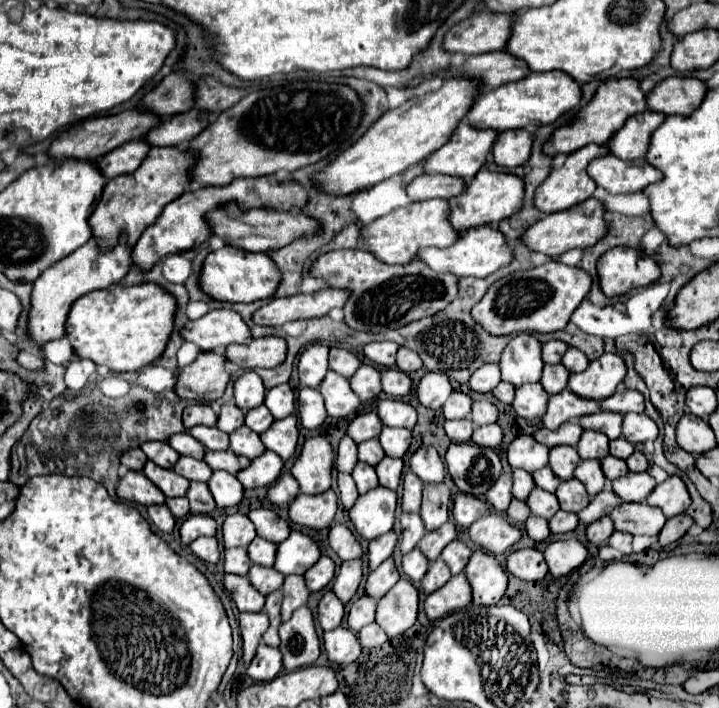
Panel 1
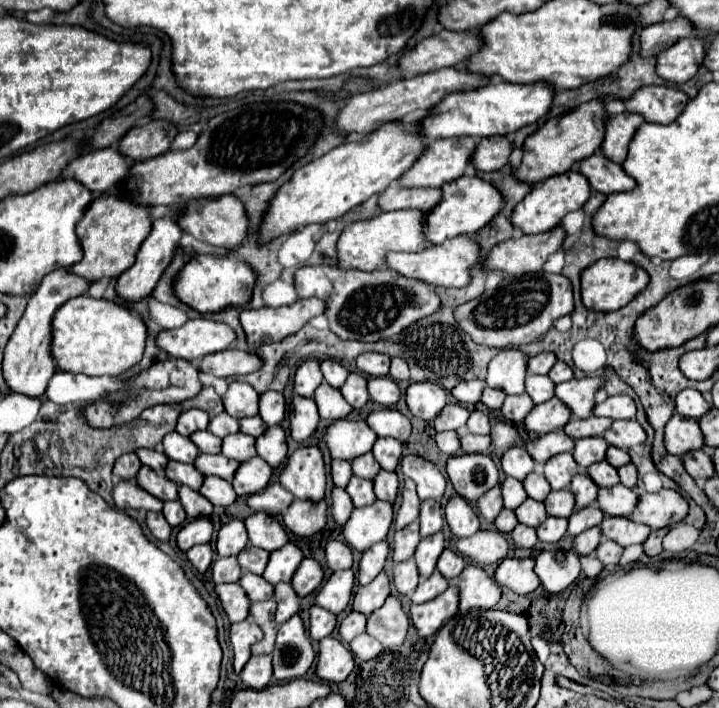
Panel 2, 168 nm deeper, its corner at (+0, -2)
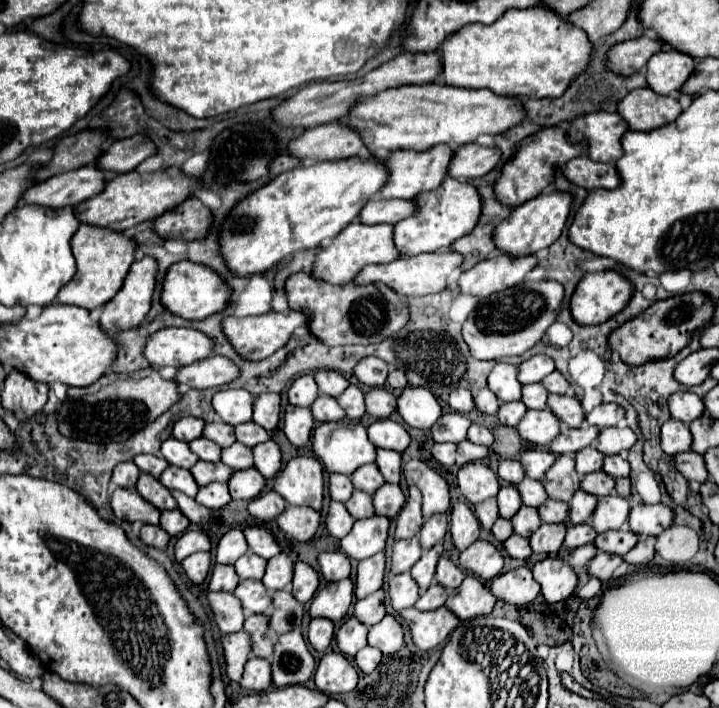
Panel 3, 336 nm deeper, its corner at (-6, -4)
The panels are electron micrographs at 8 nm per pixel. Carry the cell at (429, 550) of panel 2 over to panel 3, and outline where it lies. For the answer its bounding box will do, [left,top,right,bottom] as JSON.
[411,543,443,593]

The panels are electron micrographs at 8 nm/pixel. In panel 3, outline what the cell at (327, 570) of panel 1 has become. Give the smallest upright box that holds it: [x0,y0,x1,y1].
[293,563,319,603]

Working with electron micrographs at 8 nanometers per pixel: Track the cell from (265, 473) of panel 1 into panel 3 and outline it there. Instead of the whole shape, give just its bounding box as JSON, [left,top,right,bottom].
[227,467,265,501]

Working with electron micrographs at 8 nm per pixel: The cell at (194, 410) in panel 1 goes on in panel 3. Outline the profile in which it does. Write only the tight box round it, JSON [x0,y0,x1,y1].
[173,417,205,443]

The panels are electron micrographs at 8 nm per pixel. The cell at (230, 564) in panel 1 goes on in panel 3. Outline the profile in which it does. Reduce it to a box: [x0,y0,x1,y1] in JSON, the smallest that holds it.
[209,565,239,591]

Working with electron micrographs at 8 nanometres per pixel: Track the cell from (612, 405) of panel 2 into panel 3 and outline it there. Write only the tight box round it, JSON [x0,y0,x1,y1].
[585,403,625,429]

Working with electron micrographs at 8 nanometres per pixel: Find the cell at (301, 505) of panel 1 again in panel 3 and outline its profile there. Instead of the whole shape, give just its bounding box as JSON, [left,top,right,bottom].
[277,505,321,541]

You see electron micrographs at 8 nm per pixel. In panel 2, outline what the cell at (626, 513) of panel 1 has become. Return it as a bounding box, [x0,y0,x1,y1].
[601,517,651,547]

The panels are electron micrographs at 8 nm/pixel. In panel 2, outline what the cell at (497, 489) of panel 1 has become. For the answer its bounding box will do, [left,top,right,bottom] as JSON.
[477,485,503,521]

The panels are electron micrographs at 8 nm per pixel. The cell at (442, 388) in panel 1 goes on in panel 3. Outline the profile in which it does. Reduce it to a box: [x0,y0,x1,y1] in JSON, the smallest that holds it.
[397,387,441,429]

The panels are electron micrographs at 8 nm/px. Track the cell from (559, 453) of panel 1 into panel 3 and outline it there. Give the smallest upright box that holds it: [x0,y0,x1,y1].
[543,455,579,503]

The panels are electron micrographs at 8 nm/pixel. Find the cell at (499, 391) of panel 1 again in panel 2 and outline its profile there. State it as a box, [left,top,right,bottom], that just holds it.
[481,387,507,409]

